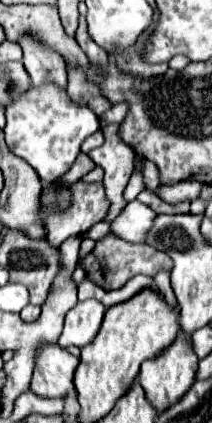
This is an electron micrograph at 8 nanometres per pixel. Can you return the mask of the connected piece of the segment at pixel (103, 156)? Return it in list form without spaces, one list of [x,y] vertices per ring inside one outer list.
[[[120,123],[106,125],[102,129],[104,133],[102,147],[96,147],[88,153],[90,159],[104,169],[103,185],[106,196],[110,200],[110,209],[104,217],[106,223],[112,223],[127,204],[123,198],[123,190],[133,172],[134,153],[118,137],[118,131],[120,131]]]

